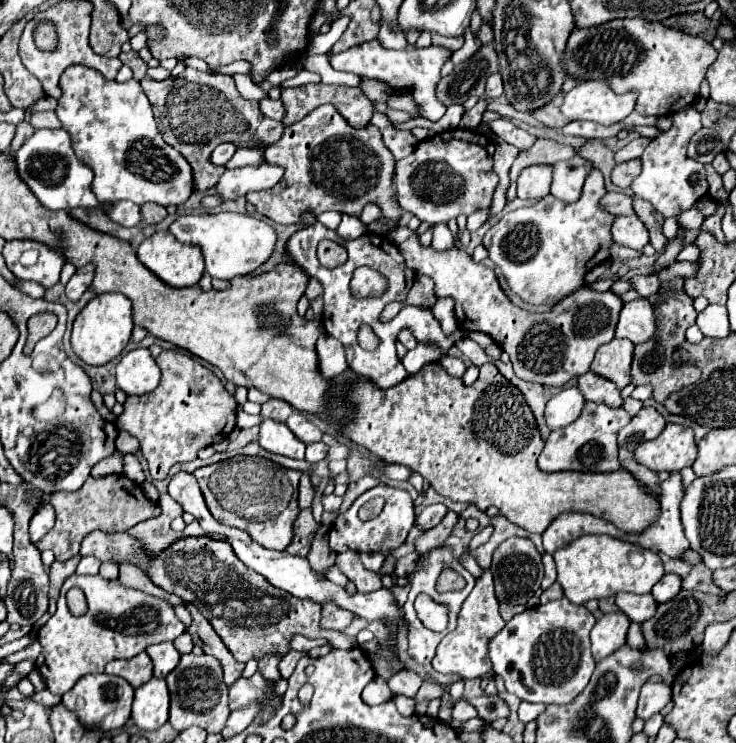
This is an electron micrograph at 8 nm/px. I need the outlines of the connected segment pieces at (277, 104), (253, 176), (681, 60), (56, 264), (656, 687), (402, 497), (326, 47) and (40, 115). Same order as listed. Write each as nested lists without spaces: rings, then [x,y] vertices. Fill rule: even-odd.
[[[263,98],[259,100],[259,108],[261,112],[267,116],[267,118],[273,118],[273,120],[281,120],[283,118],[283,102],[281,100],[273,100],[273,98]]]
[[[263,162],[261,166],[245,166],[225,170],[219,182],[215,184],[215,192],[225,200],[237,200],[251,190],[267,190],[275,186],[283,176],[283,168],[269,166]]]
[[[643,18],[609,20],[595,28],[573,28],[561,60],[565,74],[577,82],[603,80],[615,94],[637,92],[635,110],[643,116],[667,116],[693,104],[717,50],[699,36],[665,28]]]
[[[11,240],[3,248],[7,268],[19,280],[33,280],[45,288],[59,282],[59,272],[65,264],[61,252],[35,242],[35,240]]]
[[[645,682],[639,696],[637,716],[643,720],[649,720],[653,714],[657,714],[667,702],[671,700],[671,688],[665,684],[653,684]]]
[[[379,484],[379,486],[371,488],[371,490],[367,490],[365,494],[361,494],[353,502],[353,506],[333,522],[333,526],[331,526],[331,548],[335,552],[345,552],[345,548],[349,548],[349,550],[355,550],[355,552],[373,552],[373,554],[383,554],[385,556],[391,550],[397,550],[397,548],[401,548],[405,544],[407,534],[409,534],[409,530],[413,528],[414,524],[415,508],[413,508],[411,496],[405,490],[391,488],[387,484]],[[377,496],[385,498],[385,506],[383,506],[381,514],[377,518],[369,520],[369,522],[361,522],[359,516],[357,516],[357,510],[365,502],[369,502],[369,500],[373,500]]]
[[[344,16],[333,22],[327,33],[315,35],[307,48],[308,54],[326,54],[337,40],[339,40],[343,32],[346,30],[350,20],[351,19],[348,16]]]
[[[37,112],[35,116],[31,116],[31,124],[35,128],[61,128],[55,112]]]

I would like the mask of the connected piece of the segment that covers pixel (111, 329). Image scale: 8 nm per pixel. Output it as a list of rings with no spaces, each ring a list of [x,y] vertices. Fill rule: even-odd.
[[[115,292],[99,294],[75,318],[73,334],[71,334],[71,348],[85,364],[101,366],[125,350],[125,346],[129,344],[129,338],[131,338],[131,330],[133,330],[131,300],[127,296],[115,294]]]

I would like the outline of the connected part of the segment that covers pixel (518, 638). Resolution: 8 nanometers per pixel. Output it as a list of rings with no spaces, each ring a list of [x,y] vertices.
[[[567,598],[529,608],[513,616],[489,640],[493,672],[505,680],[507,692],[525,702],[567,704],[587,686],[595,670],[589,646],[593,624],[595,616],[585,606],[571,604]]]

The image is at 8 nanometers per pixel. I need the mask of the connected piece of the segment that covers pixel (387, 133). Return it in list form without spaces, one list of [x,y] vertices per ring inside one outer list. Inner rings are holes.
[[[373,108],[371,124],[375,124],[375,126],[381,130],[383,142],[385,142],[387,148],[393,152],[395,160],[407,158],[407,156],[415,150],[415,146],[419,144],[419,140],[411,134],[411,130],[397,130],[397,128],[393,126],[393,122],[391,122],[385,114],[381,114],[379,110],[375,110],[375,108]]]

